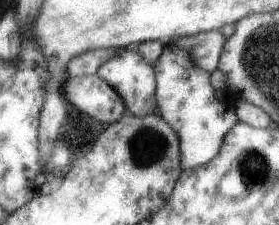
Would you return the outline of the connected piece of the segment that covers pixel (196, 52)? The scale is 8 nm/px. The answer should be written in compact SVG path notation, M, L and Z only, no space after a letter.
M220 30L207 31L179 37L174 41L174 46L188 51L198 67L211 73L218 69L227 39Z

